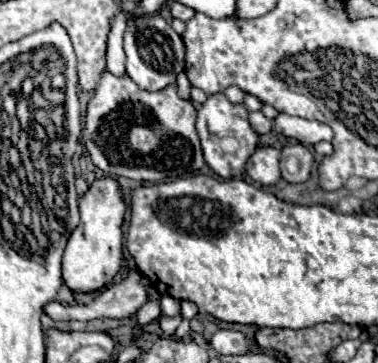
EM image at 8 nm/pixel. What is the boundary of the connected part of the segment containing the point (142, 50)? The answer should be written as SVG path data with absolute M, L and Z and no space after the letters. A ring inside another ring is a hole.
M141 16L127 24L125 30L125 52L127 52L127 76L141 90L163 90L177 80L177 74L185 68L185 46L181 36L159 16Z

